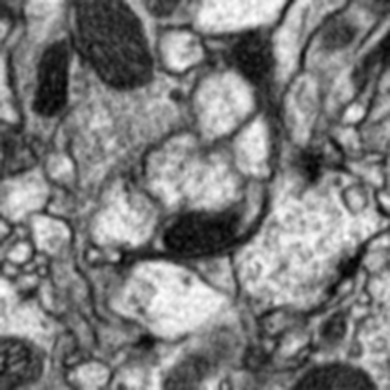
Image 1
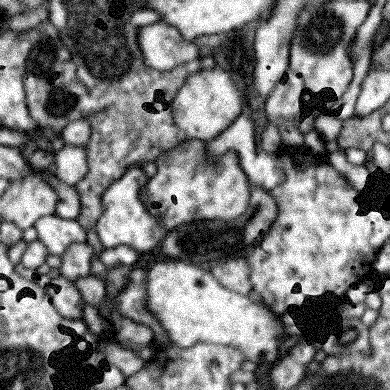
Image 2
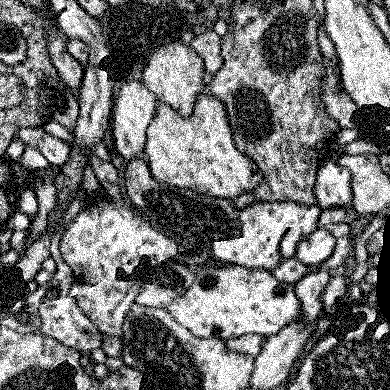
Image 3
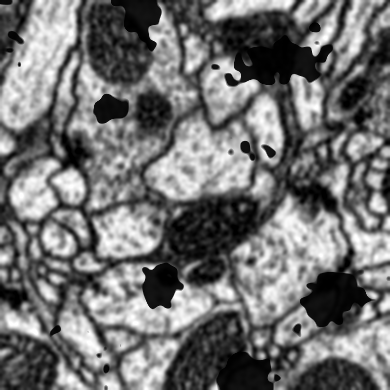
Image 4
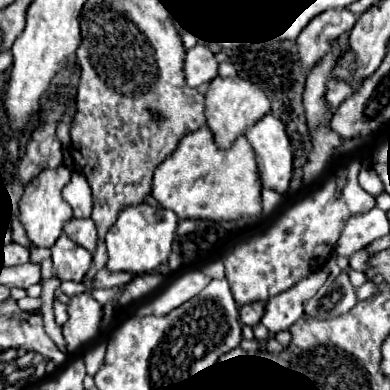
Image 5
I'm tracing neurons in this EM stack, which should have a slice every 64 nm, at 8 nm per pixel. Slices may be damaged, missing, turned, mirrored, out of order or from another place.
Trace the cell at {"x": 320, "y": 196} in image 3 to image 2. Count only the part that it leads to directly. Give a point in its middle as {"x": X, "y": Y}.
{"x": 72, "y": 164}

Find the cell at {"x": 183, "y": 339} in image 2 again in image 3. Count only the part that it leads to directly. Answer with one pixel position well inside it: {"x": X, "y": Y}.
{"x": 224, "y": 302}

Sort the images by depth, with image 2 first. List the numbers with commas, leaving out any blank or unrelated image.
2, 1, 5, 4, 3

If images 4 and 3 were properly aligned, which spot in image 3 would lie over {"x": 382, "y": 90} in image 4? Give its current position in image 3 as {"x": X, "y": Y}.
{"x": 22, "y": 86}

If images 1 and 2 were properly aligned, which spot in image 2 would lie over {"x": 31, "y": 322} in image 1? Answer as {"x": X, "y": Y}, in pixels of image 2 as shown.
{"x": 44, "y": 325}

